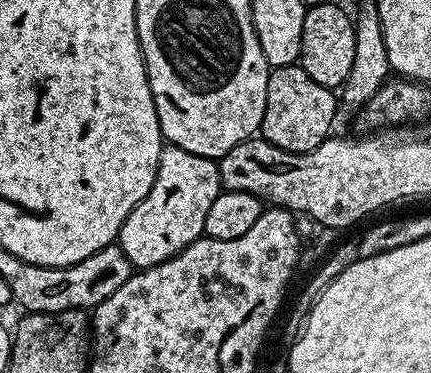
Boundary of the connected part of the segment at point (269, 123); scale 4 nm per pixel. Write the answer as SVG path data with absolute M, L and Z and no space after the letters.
M298 63L284 68L271 68L267 77L267 105L263 115L262 139L268 140L273 146L281 146L281 150L290 152L312 152L321 142L332 135L331 127L335 124L335 108L337 112L337 96L332 89L321 86L305 74Z

